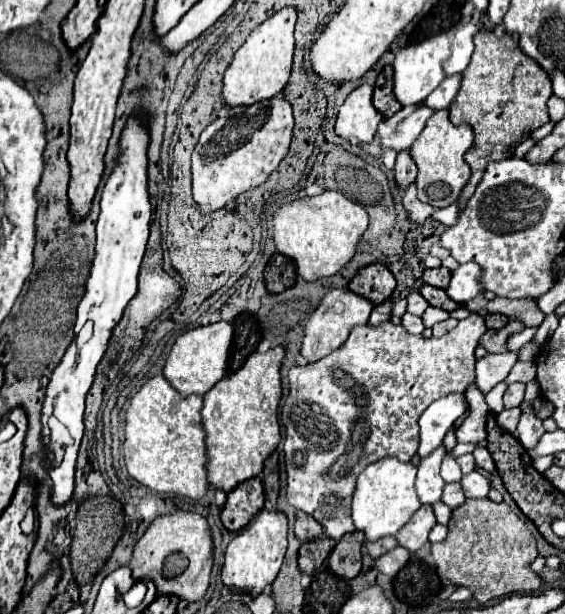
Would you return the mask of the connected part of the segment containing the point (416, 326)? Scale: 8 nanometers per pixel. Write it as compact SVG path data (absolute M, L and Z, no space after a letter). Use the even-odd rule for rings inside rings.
M408 312L402 316L402 326L404 326L410 334L422 334L422 332L424 332L424 322L422 322L422 318L412 316L412 314L408 314Z

